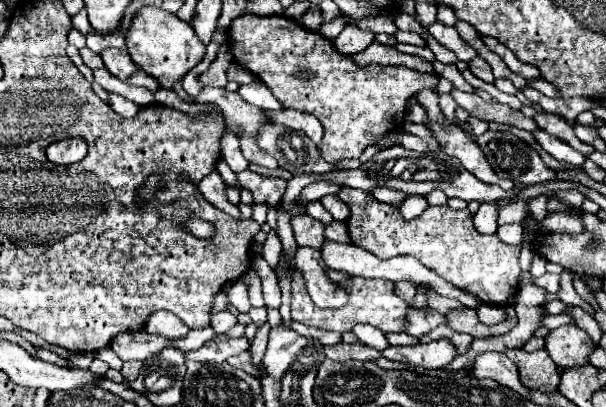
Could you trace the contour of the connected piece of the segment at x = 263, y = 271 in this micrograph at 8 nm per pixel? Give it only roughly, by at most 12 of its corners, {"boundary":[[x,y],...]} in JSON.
{"boundary":[[264,258],[252,268],[262,280],[266,306],[280,308],[280,286]]}

